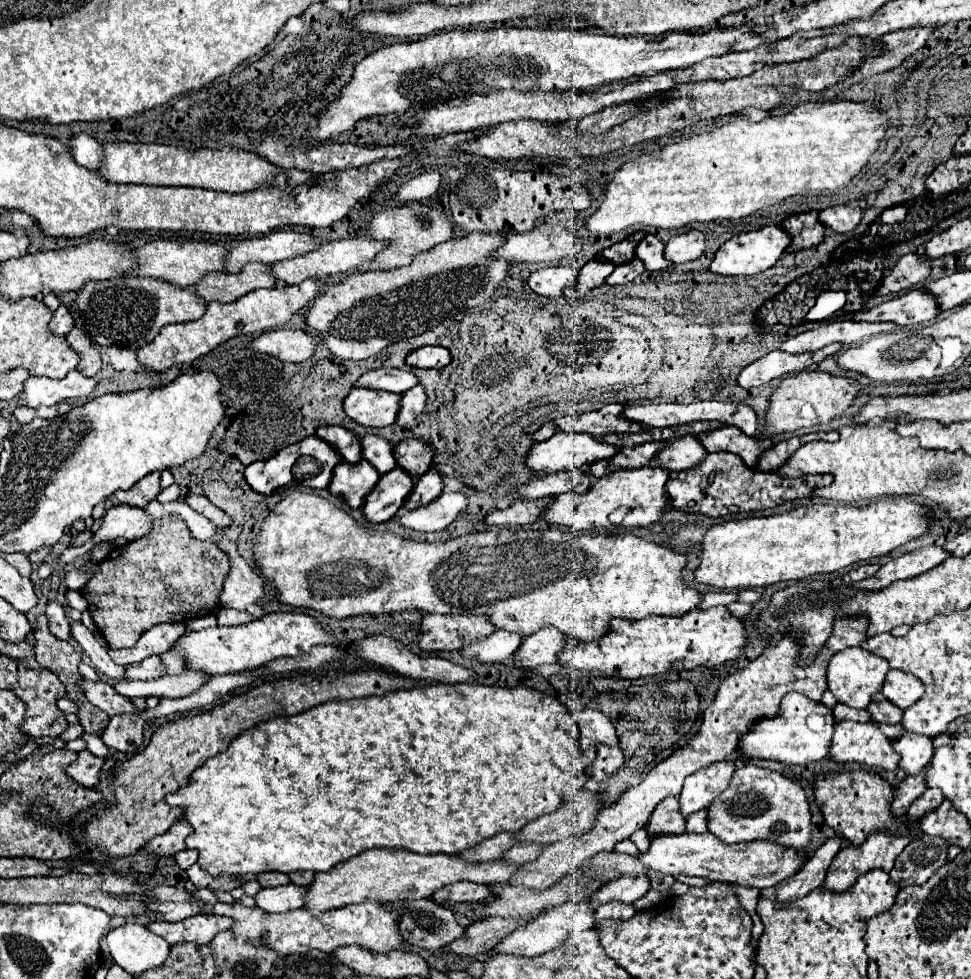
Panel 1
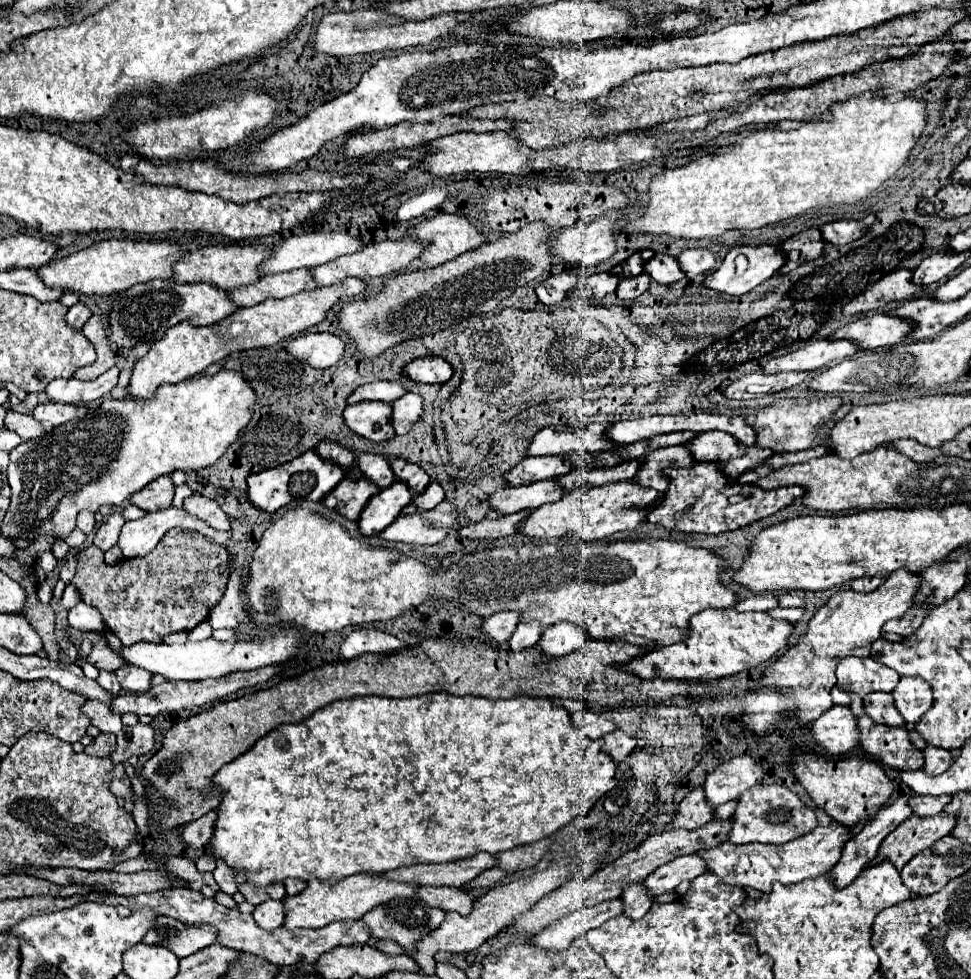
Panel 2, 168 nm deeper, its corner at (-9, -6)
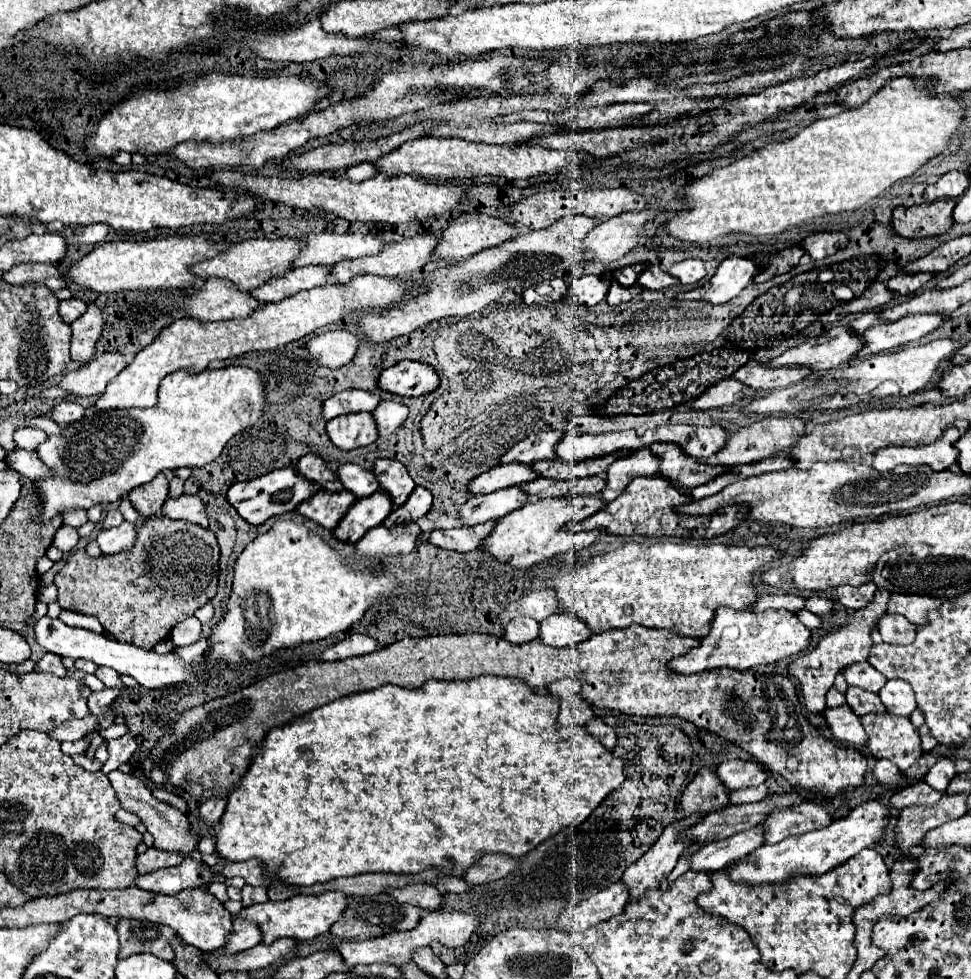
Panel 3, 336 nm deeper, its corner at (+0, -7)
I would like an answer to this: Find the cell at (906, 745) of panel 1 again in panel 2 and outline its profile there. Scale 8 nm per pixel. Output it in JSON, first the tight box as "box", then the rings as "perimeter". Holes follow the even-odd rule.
{"box":[923,747,953,775],"perimeter":[[[927,747],[923,749],[925,755],[925,773],[927,775],[939,775],[945,769],[949,769],[949,765],[953,765],[953,757],[947,749],[937,749],[937,747]]]}

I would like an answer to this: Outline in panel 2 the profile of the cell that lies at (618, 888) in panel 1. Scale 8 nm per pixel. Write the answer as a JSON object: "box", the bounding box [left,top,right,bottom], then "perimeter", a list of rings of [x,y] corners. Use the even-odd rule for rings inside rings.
{"box":[645,853,707,897],"perimeter":[[[697,853],[695,855],[681,855],[675,861],[669,861],[669,863],[661,865],[659,869],[655,869],[645,879],[645,885],[647,885],[647,891],[653,897],[657,897],[661,893],[675,891],[675,887],[681,881],[691,881],[691,879],[699,877],[701,873],[707,873],[703,857],[699,857]]]}

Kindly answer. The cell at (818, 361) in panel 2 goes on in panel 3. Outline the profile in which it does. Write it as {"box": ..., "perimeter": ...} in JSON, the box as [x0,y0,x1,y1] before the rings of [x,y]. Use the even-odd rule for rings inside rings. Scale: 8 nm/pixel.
{"box":[734,364,812,390],"perimeter":[[[744,364],[740,370],[734,372],[734,378],[744,382],[746,386],[760,388],[760,390],[772,390],[772,388],[786,388],[790,384],[800,382],[812,370],[810,366],[764,366],[764,364]]]}

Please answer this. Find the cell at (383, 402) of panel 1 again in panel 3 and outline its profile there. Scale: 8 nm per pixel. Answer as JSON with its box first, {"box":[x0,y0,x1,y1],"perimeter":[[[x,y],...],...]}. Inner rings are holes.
{"box":[326,412,378,450],"perimeter":[[[352,412],[332,418],[328,420],[326,430],[330,440],[342,450],[368,446],[378,438],[378,428],[370,412]]]}

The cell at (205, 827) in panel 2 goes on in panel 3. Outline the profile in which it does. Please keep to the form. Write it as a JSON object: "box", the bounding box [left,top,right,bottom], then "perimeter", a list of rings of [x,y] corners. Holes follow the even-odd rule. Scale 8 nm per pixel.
{"box":[200,798,226,828],"perimeter":[[[212,798],[200,804],[200,820],[206,824],[206,828],[212,828],[214,824],[218,824],[218,820],[224,814],[224,808],[226,808],[226,798]]]}

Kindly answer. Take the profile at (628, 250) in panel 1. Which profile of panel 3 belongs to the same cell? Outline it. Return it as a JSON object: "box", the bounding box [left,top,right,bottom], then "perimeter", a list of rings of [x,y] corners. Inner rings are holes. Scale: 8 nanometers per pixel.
{"box":[614,266,638,286],"perimeter":[[[626,266],[626,268],[622,268],[622,270],[616,270],[616,272],[614,272],[614,278],[616,278],[616,282],[620,282],[622,286],[632,286],[632,284],[636,284],[638,274],[636,274],[634,266]]]}

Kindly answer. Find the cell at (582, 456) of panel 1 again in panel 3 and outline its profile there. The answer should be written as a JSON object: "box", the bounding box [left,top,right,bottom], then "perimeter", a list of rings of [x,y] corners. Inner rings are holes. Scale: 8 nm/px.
{"box":[470,464,540,494],"perimeter":[[[498,464],[494,468],[490,468],[488,472],[480,474],[478,478],[474,478],[470,482],[470,492],[472,494],[490,494],[508,486],[518,486],[530,480],[536,480],[540,474],[536,474],[536,470],[528,464]]]}

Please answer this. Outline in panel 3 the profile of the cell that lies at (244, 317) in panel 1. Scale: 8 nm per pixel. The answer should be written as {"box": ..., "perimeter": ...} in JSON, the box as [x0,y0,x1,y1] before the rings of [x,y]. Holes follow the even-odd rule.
{"box":[96,276,410,408],"perimeter":[[[356,276],[348,284],[320,286],[312,290],[302,290],[282,302],[262,304],[244,320],[224,320],[224,322],[200,322],[194,318],[174,320],[164,328],[156,340],[140,350],[130,366],[126,366],[98,398],[96,408],[152,408],[158,402],[158,384],[166,374],[176,370],[202,372],[212,360],[226,360],[240,356],[250,350],[272,350],[288,342],[300,340],[314,330],[338,322],[346,314],[368,310],[368,308],[386,308],[408,298],[410,284],[396,278],[382,276]]]}

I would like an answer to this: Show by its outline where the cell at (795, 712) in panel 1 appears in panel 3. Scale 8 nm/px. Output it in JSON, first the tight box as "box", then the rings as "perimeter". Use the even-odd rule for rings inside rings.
{"box":[822,704,866,748],"perimeter":[[[842,704],[838,708],[826,708],[822,714],[838,744],[852,748],[862,748],[866,744],[866,734],[860,726],[860,718],[852,712],[848,704]]]}

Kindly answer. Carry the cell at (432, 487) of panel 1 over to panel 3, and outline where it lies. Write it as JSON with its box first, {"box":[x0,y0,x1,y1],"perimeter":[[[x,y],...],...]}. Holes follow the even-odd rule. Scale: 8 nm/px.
{"box":[394,486,432,522],"perimeter":[[[416,486],[414,492],[410,494],[408,502],[394,510],[394,516],[396,516],[396,520],[402,520],[402,522],[418,520],[420,516],[424,516],[430,510],[430,506],[432,506],[430,490],[426,490],[422,486]]]}

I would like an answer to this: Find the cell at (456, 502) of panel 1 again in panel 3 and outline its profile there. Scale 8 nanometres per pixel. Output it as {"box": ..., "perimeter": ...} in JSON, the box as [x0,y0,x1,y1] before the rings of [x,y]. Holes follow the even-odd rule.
{"box":[356,522,420,556],"perimeter":[[[418,522],[396,524],[386,528],[384,524],[368,530],[364,538],[356,542],[360,556],[382,556],[382,554],[408,554],[420,540]]]}

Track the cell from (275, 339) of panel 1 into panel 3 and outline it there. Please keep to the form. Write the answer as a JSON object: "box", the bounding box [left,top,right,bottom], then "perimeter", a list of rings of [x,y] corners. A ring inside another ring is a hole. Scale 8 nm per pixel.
{"box":[306,330,358,368],"perimeter":[[[334,330],[334,332],[322,332],[312,336],[312,340],[306,344],[306,350],[320,366],[328,368],[340,368],[348,364],[358,348],[358,336],[350,334],[348,330]]]}

